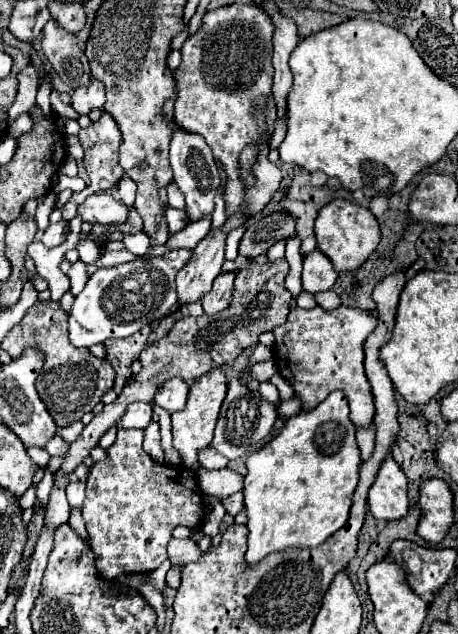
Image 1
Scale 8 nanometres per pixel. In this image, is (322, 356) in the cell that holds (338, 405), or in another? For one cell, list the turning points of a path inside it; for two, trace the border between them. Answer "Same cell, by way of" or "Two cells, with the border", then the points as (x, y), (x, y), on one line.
Two cells, with the border (301, 411), (309, 412), (313, 410), (332, 392), (342, 390), (342, 392), (346, 393), (348, 399), (349, 417), (357, 429)

